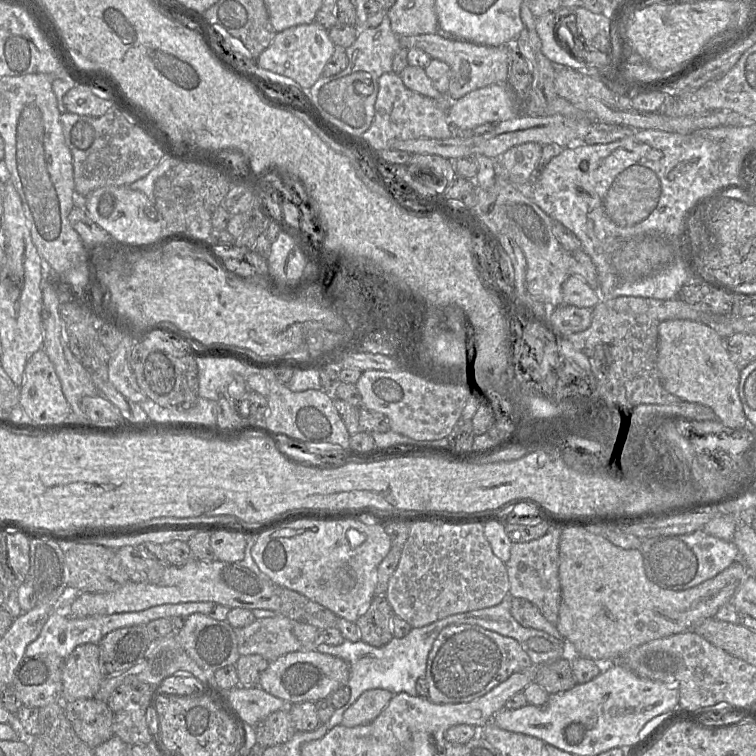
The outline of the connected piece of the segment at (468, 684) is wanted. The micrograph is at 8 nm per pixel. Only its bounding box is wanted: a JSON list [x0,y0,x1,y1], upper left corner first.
[427,624,532,704]

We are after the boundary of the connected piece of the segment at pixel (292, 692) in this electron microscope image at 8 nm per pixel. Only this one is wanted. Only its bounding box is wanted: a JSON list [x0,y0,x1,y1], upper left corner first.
[259,649,349,704]

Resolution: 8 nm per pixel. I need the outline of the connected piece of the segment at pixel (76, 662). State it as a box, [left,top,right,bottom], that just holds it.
[62,644,105,702]

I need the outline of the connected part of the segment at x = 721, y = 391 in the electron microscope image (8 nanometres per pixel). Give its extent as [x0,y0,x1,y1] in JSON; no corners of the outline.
[657,320,750,429]

